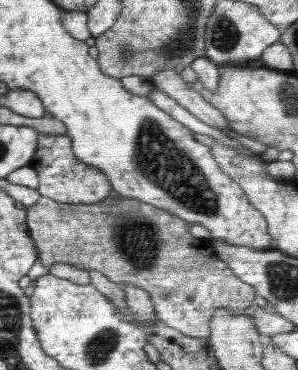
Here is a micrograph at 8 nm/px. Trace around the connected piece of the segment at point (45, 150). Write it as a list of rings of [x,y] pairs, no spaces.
[[[40,132],[34,157],[27,165],[34,169],[39,178],[37,189],[40,196],[60,203],[91,204],[98,203],[113,194],[112,187],[102,171],[88,167],[76,159],[72,151],[71,137],[68,134],[54,135]]]

